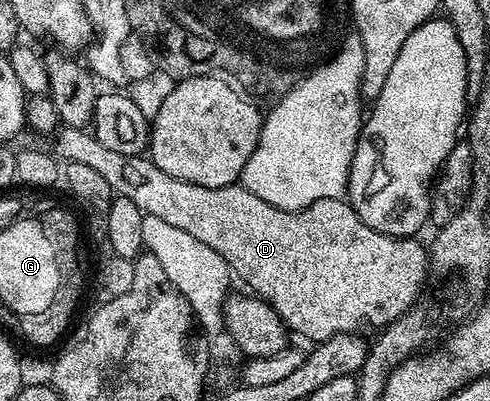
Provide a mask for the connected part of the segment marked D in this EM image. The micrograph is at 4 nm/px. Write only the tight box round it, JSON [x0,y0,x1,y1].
[52,127,431,342]

